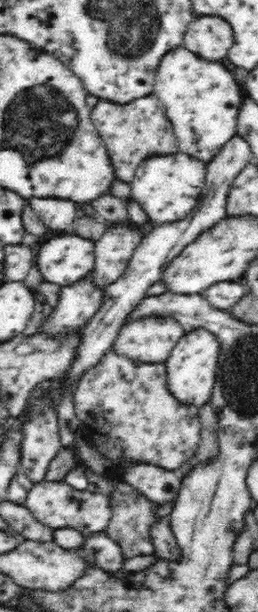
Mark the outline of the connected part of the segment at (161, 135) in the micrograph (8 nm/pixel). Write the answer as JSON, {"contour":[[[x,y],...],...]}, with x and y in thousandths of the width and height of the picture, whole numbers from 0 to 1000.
{"contour":[[[593,154],[539,158],[500,170],[450,170],[399,162],[380,165],[353,181],[353,196],[360,196],[399,235],[422,245],[419,250],[446,268],[446,281],[453,281],[461,294],[508,297],[516,281],[554,258],[694,245],[663,199],[647,196],[632,173],[616,170],[616,163]]]}

